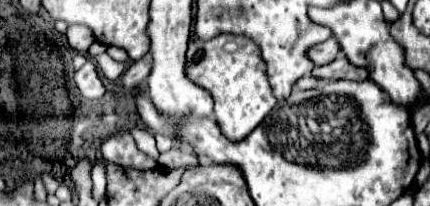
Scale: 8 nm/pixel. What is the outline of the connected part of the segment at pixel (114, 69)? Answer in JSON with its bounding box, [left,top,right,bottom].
[96,53,124,81]

